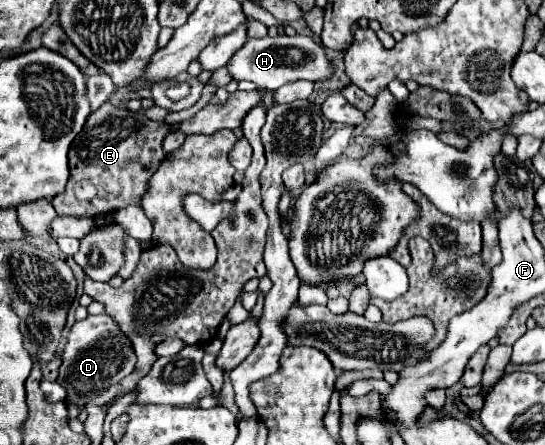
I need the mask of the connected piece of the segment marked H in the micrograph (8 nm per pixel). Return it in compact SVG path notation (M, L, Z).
M278 35L278 37L260 37L260 39L248 39L236 53L230 63L226 63L228 73L232 75L234 81L252 81L260 89L272 89L276 91L284 83L306 79L306 81L320 81L330 77L330 59L324 53L324 47L304 35L288 37L288 35Z

